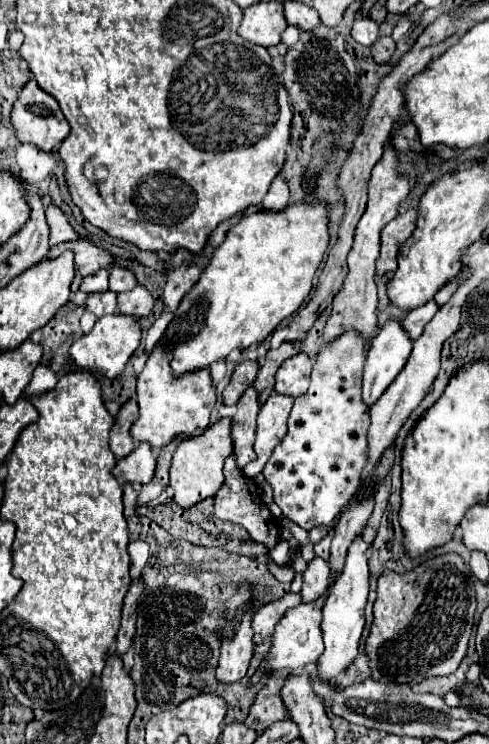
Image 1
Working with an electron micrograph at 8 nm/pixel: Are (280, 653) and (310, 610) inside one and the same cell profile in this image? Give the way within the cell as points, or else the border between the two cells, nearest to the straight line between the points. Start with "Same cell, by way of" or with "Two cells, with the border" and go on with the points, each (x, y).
Same cell, by way of (299, 632)

